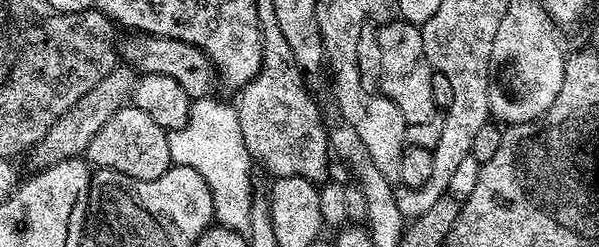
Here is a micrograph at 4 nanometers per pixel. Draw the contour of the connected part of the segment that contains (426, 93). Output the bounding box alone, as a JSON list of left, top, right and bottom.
[377,20,435,124]

